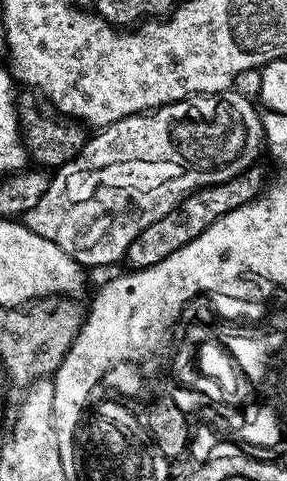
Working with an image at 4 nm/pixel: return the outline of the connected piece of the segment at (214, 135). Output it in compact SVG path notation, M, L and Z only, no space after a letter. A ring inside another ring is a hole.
M236 89L219 91L217 95L192 95L177 103L167 103L157 107L155 111L145 111L142 115L131 115L122 121L114 121L108 127L99 128L69 163L55 168L54 174L48 180L46 193L42 193L42 201L38 201L38 205L34 205L34 209L25 213L22 222L31 231L38 233L38 237L46 237L46 241L54 241L54 245L58 245L58 249L70 253L70 257L74 257L74 261L78 261L85 269L108 267L111 263L118 262L119 259L121 262L128 254L130 241L134 241L134 237L138 237L138 233L142 233L142 229L146 229L146 225L154 225L154 221L158 221L158 217L166 217L166 213L170 213L170 209L179 205L190 192L197 191L199 187L209 187L215 183L230 181L259 160L256 158L259 157L260 151L262 155L262 148L265 146L264 130L260 120L261 112L256 111L257 104L253 103L246 96L239 95Z

